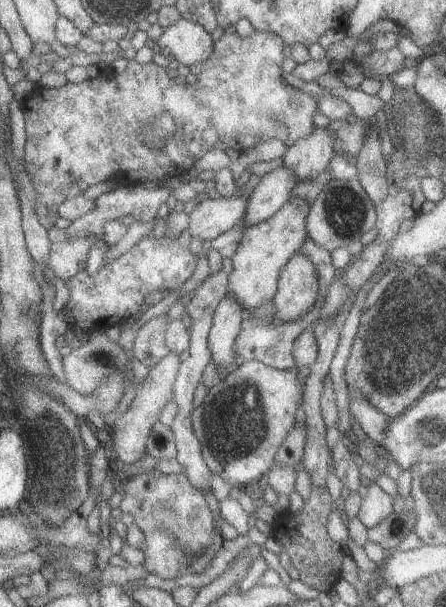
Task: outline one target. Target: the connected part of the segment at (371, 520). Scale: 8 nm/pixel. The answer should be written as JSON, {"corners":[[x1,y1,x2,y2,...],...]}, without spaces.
{"corners":[[372,481,358,513,359,518,369,528,379,526,395,513,394,503,396,501,394,501,394,498,390,493,386,493,377,482]]}

